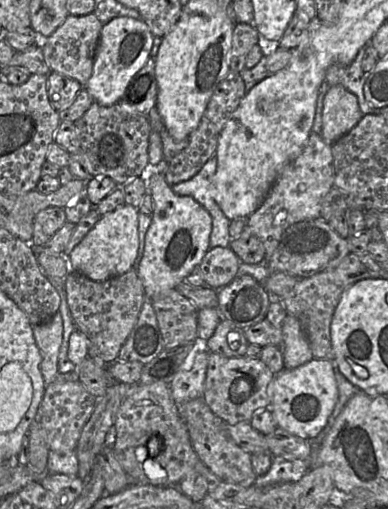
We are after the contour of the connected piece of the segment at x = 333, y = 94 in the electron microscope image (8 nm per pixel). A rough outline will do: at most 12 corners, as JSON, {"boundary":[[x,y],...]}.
{"boundary":[[334,85],[320,134],[332,145],[363,116],[356,95]]}

